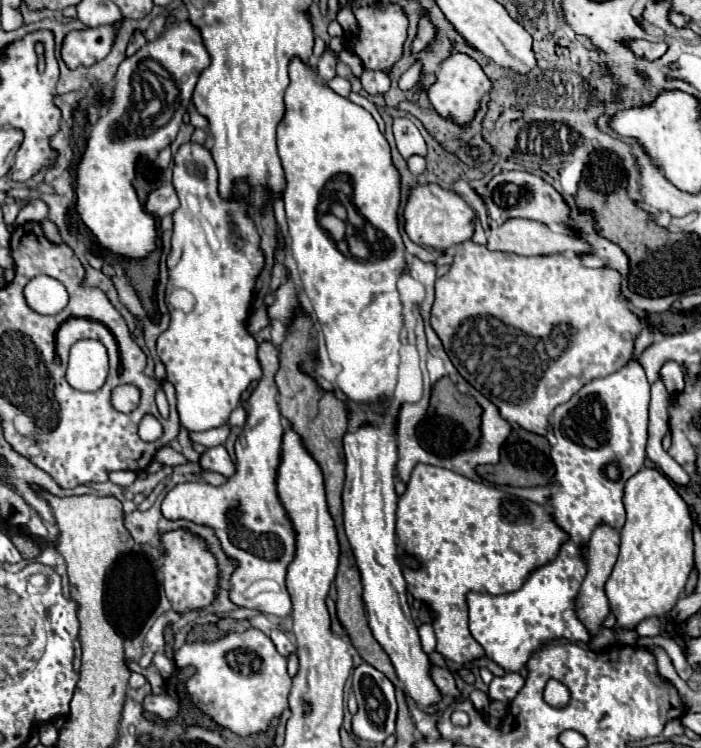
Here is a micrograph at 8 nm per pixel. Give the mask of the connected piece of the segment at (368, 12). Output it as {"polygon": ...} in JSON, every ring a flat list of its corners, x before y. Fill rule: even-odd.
{"polygon":[[390,4,390,6,378,6,378,8,352,8,358,24,360,24,360,34,348,40,348,48,354,50,366,68,372,70,388,70,402,54,402,46,406,40,406,28,408,28,408,20,404,16,404,12]]}

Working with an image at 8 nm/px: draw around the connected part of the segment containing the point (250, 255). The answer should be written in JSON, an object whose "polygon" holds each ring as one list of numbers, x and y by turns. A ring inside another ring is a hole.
{"polygon":[[186,142,174,154,174,176,172,184,180,198,180,208,172,214,172,248,166,258,168,266,168,288,184,288,194,296,194,310,182,312,170,306,172,322,168,330,158,338,158,356,166,366,168,380,176,388,180,422,188,432,206,432,220,428,228,422,230,412,238,406,242,392,252,380,260,380,262,368,256,356,258,342,248,332,248,316,252,304,252,290,258,276,264,270,264,252,260,248,260,234,250,212,252,206,252,186,238,180,232,188,230,198,222,198,218,192,218,172,208,148,198,142],[230,222,234,222,242,236,242,246,234,244,230,234]]}

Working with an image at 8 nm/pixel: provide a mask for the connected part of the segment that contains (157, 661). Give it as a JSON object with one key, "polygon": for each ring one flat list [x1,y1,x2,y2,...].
{"polygon":[[158,652,158,654,154,654,154,658,152,658,152,664,158,668,158,672,166,678,166,676,170,676,172,672,174,672,174,666,172,666,172,662,162,654,162,652]]}

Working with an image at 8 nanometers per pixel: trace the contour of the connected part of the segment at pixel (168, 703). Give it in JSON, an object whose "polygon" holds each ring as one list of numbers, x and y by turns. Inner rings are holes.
{"polygon":[[148,694,148,696,144,698,144,710,160,716,162,720,170,720,170,718,176,716,178,704,176,704,168,694,160,694,160,696]]}

